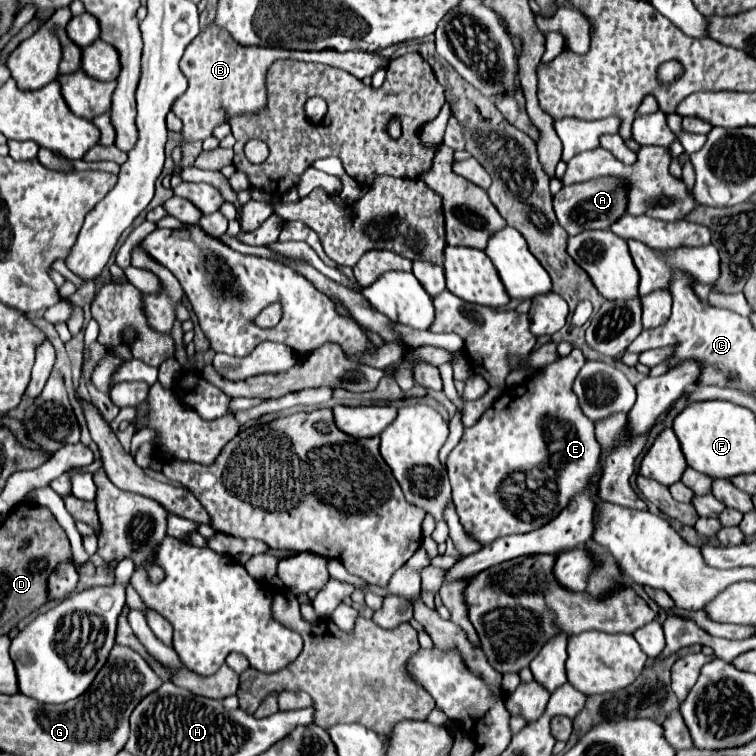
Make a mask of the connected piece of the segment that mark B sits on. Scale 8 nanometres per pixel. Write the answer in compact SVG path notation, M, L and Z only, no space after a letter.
M214 24L206 28L206 32L200 32L196 40L186 48L180 68L184 76L188 78L188 90L176 104L172 106L172 112L184 122L182 138L184 142L192 140L204 140L208 138L216 126L228 122L234 116L252 114L266 106L266 74L268 68L282 58L296 58L304 62L320 62L326 66L342 68L346 72L352 72L356 76L372 76L380 66L386 66L388 60L368 54L368 52L336 52L336 50L322 50L322 52L298 52L298 50L284 50L284 48L240 48L226 32L220 32Z

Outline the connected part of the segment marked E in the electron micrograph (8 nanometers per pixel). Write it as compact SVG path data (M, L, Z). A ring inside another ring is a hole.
M574 348L558 362L546 364L540 370L540 376L526 380L520 386L506 388L506 392L474 426L464 428L458 446L448 454L446 468L452 482L452 498L460 524L464 526L466 534L470 534L482 546L488 546L500 536L526 534L542 528L554 520L576 494L588 490L594 478L600 476L600 446L594 438L594 422L582 414L578 398L572 390L572 382L584 362L582 350Z

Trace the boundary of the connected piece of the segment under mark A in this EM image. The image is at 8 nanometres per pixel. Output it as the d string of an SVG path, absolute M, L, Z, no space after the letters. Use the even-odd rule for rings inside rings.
M602 176L596 180L562 186L562 190L554 196L556 218L570 236L576 236L584 230L610 228L626 214L626 208L628 208L628 180L620 176Z

